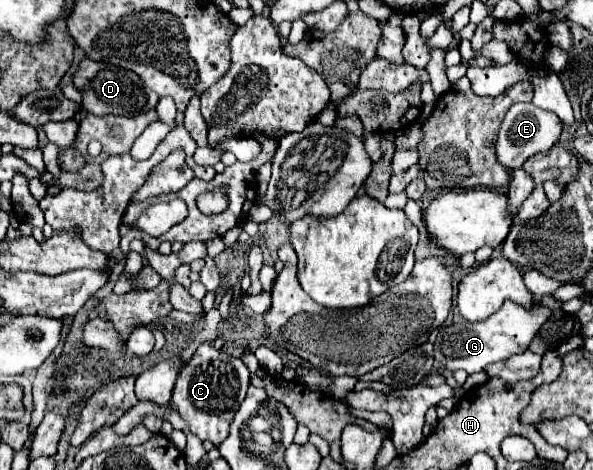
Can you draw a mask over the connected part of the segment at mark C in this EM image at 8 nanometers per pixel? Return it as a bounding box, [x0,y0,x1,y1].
[164,342,250,446]

